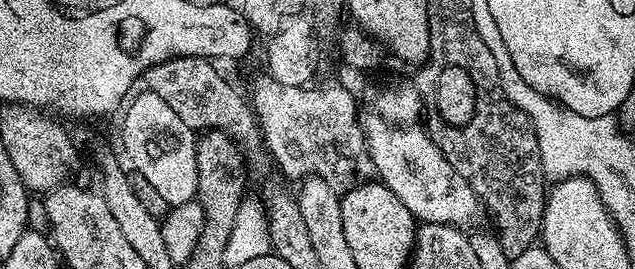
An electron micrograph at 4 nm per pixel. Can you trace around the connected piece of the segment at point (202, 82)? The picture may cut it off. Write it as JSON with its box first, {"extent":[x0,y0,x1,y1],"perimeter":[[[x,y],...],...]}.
{"extent":[145,55,259,140],"perimeter":[[[182,55],[153,65],[145,72],[146,90],[157,93],[185,125],[193,129],[214,129],[226,133],[232,140],[259,139],[259,120],[252,110],[248,96],[243,95],[218,71],[216,64],[209,59],[198,59],[192,55]]]}

